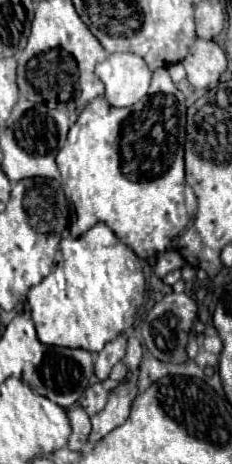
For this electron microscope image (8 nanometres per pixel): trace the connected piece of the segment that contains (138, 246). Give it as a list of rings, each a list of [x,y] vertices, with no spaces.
[[[167,67],[155,69],[147,95],[135,105],[113,109],[105,97],[97,97],[81,111],[77,123],[69,129],[65,147],[57,153],[61,187],[65,197],[75,205],[77,237],[103,221],[141,259],[151,259],[171,247],[197,209],[197,197],[185,181],[185,115],[185,97],[171,81]]]

